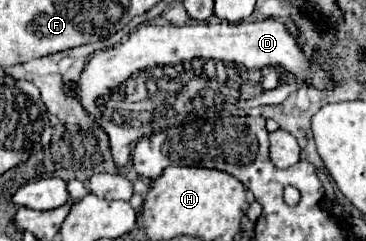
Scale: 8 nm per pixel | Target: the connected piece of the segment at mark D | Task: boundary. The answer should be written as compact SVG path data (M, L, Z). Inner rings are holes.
M264 19L264 21L240 21L240 23L198 23L198 25L140 25L126 43L116 45L114 49L108 51L98 51L92 55L90 63L80 75L78 87L80 87L80 99L84 109L96 119L96 123L110 135L110 147L114 155L114 165L122 169L130 161L130 145L138 141L144 135L152 135L156 131L156 125L140 125L140 127L128 127L128 125L116 125L112 119L106 115L106 99L110 97L110 91L118 91L130 79L130 75L144 71L146 67L164 67L164 65L176 65L186 59L204 59L212 57L224 63L238 63L246 69L260 69L260 67L280 67L282 73L290 75L290 81L278 83L276 89L260 93L250 99L250 107L258 105L278 105L282 103L292 91L296 91L302 83L312 83L318 89L332 89L332 79L320 71L310 59L304 57L304 51L294 43L292 35L288 29L274 21L274 19Z

